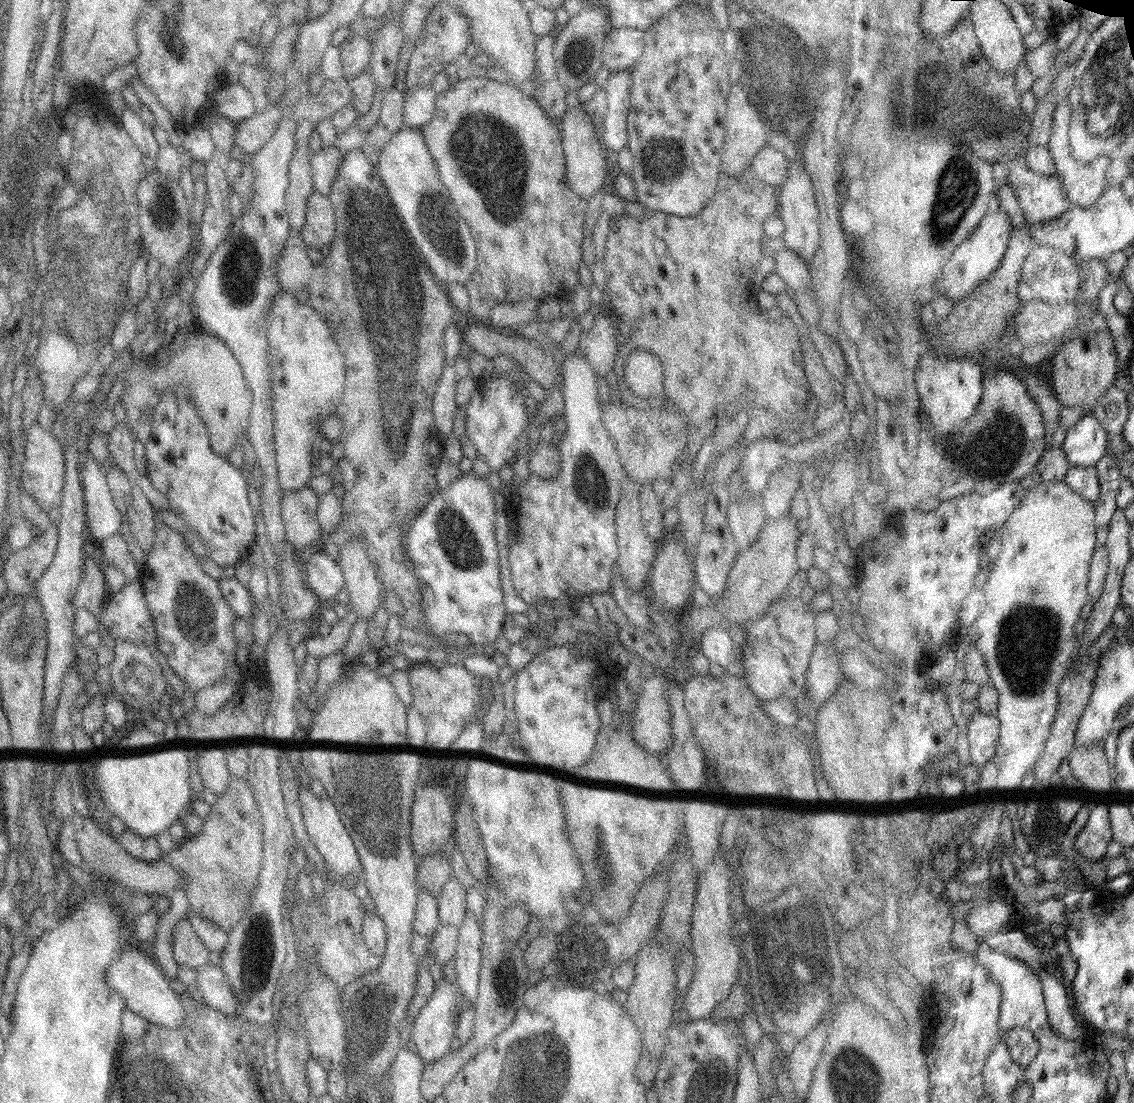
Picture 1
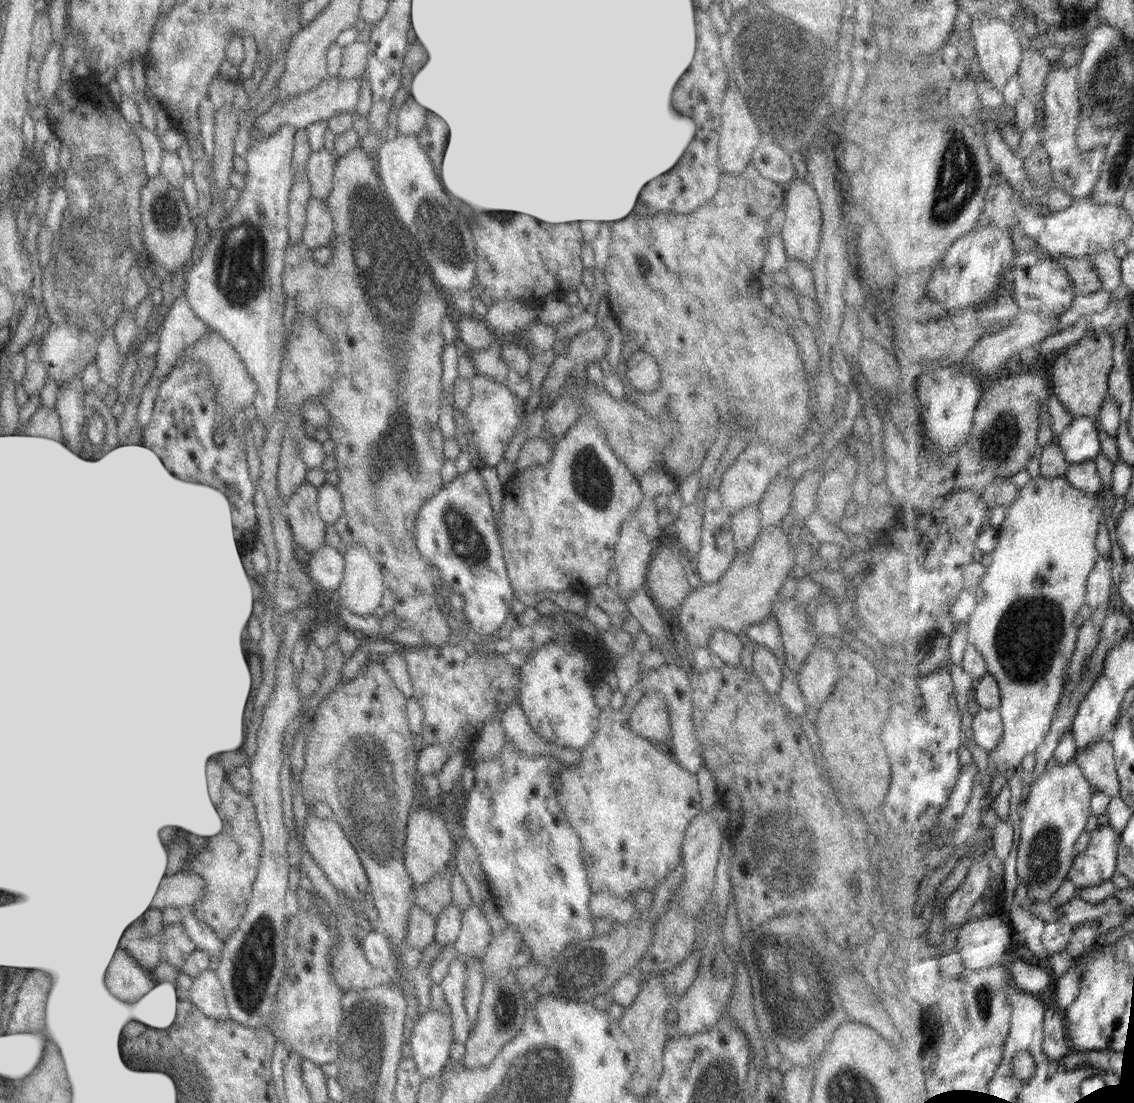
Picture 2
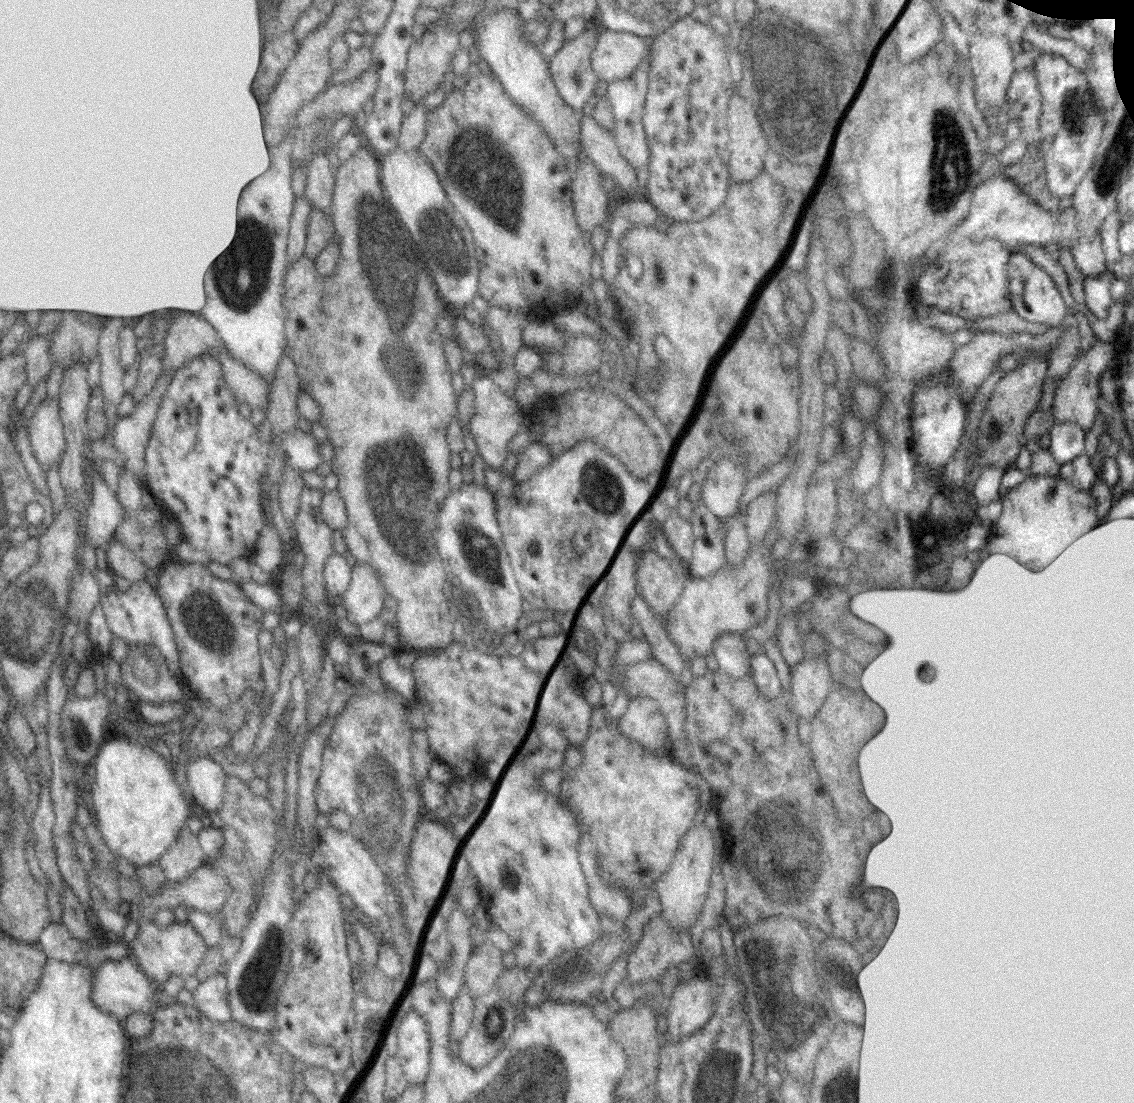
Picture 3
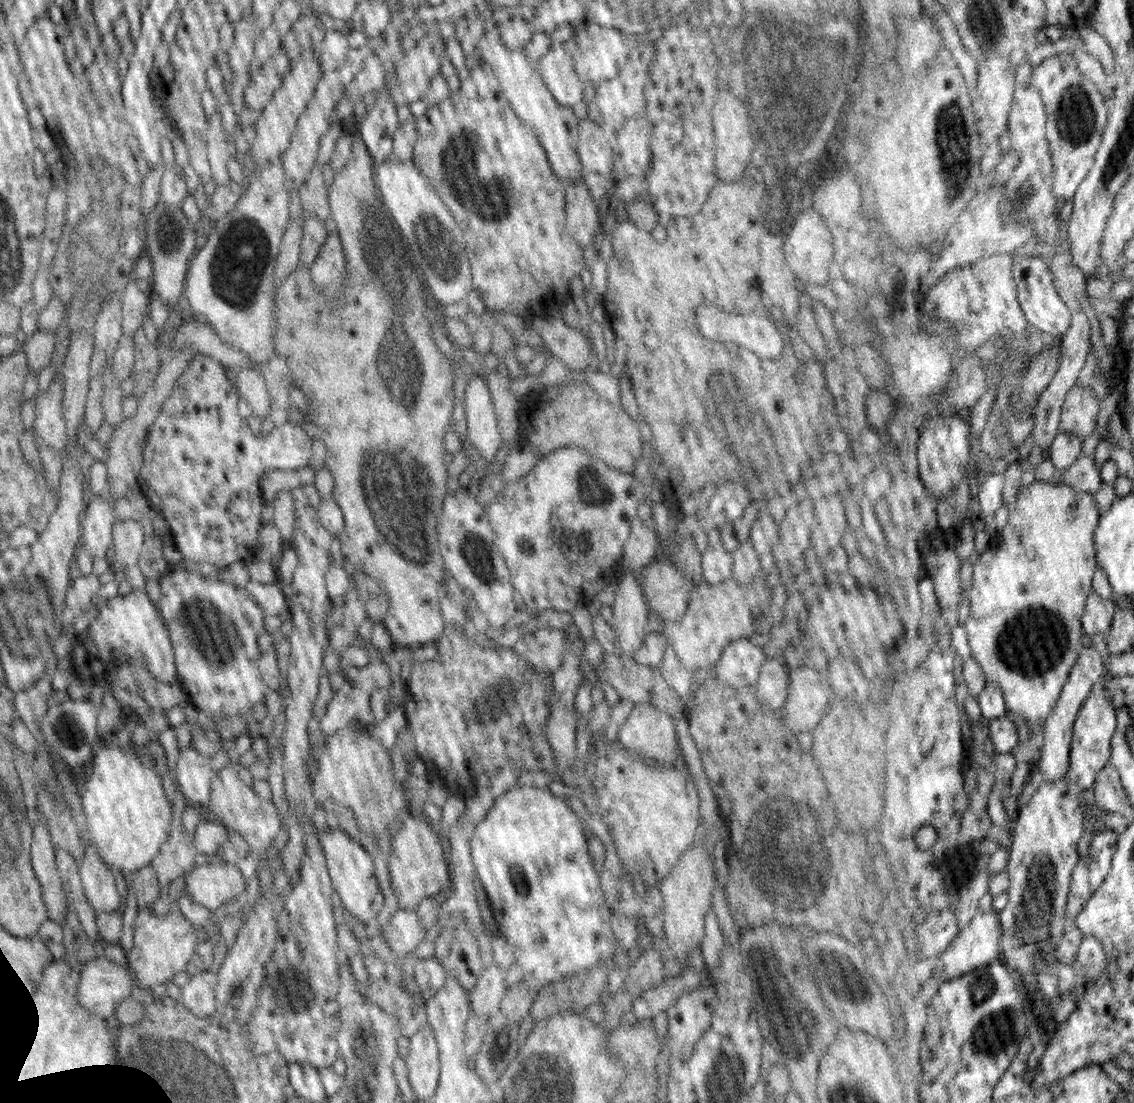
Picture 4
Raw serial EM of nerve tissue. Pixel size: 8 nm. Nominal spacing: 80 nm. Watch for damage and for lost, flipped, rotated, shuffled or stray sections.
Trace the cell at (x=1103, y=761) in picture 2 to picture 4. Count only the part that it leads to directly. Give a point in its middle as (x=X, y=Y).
(x=1109, y=793)

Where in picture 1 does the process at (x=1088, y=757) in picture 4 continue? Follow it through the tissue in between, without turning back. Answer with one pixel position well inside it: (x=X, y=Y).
(x=1124, y=670)

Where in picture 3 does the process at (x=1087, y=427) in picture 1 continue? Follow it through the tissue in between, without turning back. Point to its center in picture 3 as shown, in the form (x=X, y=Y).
(x=1068, y=440)

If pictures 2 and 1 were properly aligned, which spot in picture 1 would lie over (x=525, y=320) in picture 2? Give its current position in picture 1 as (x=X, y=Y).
(x=525, y=326)

